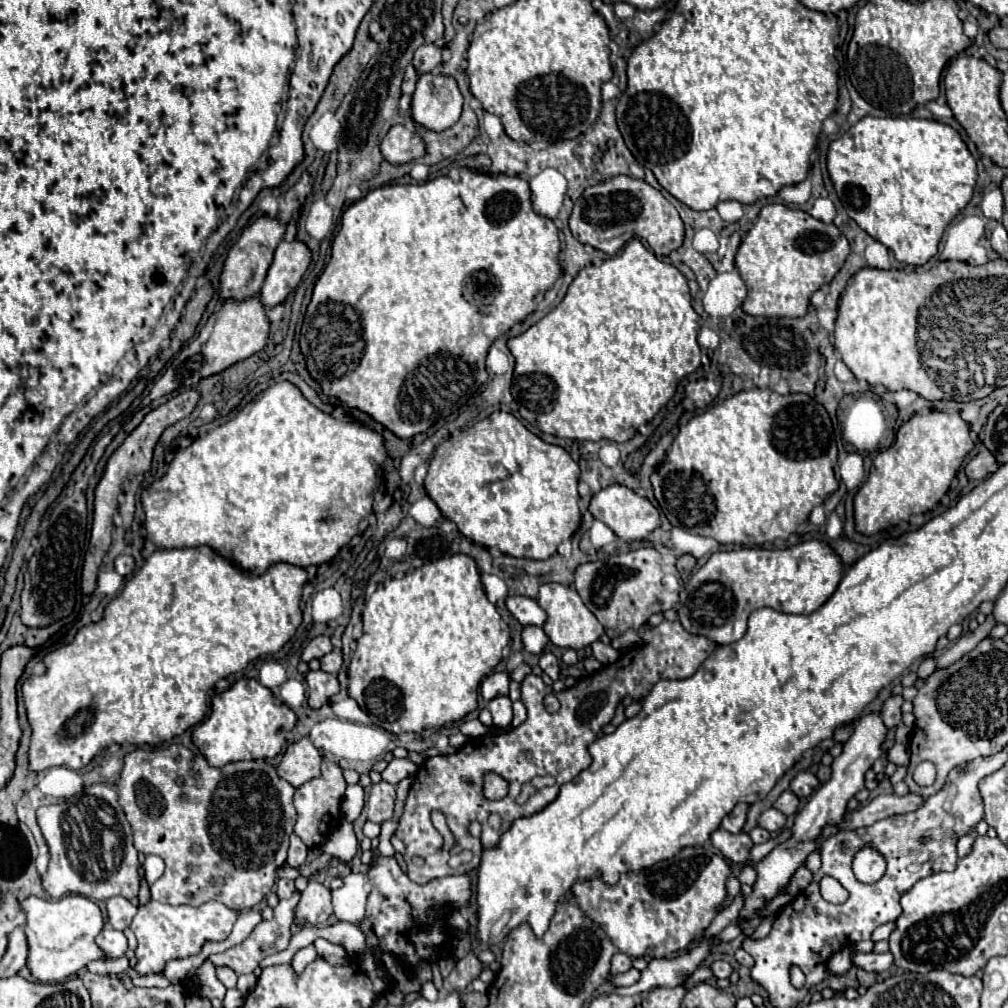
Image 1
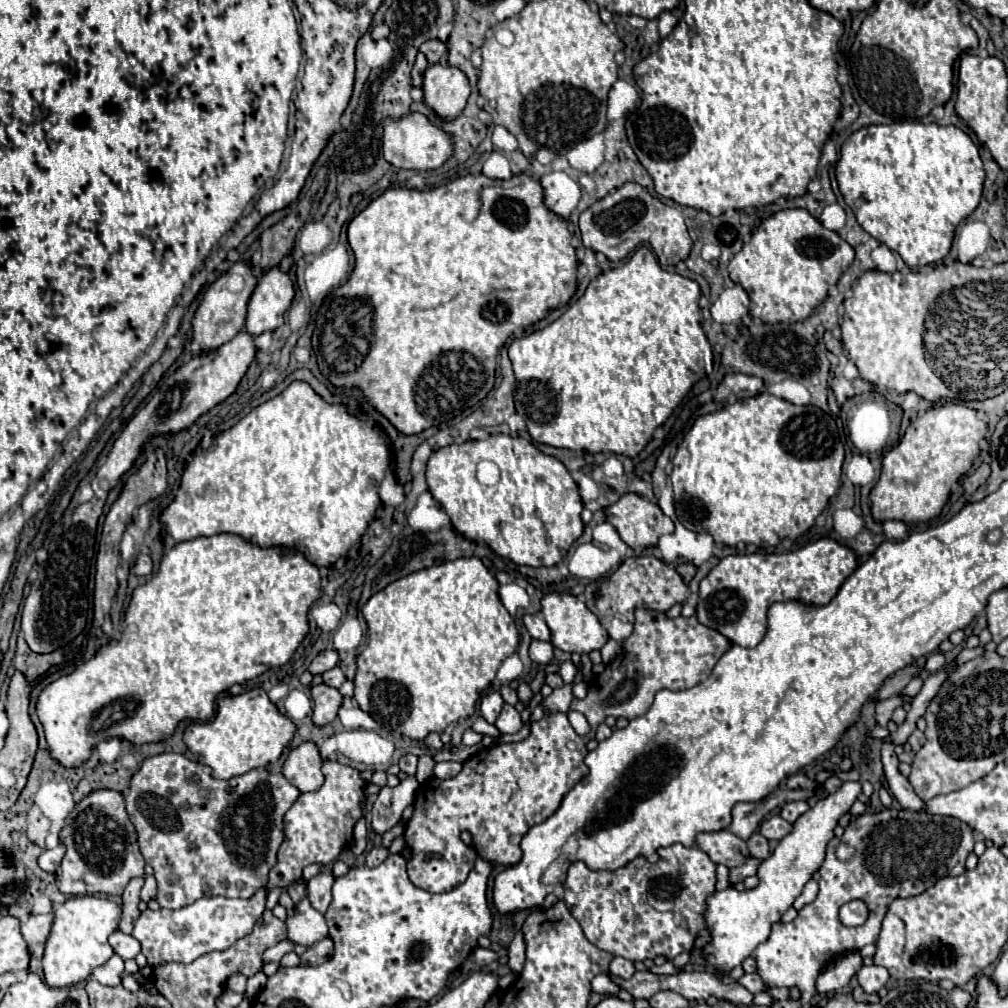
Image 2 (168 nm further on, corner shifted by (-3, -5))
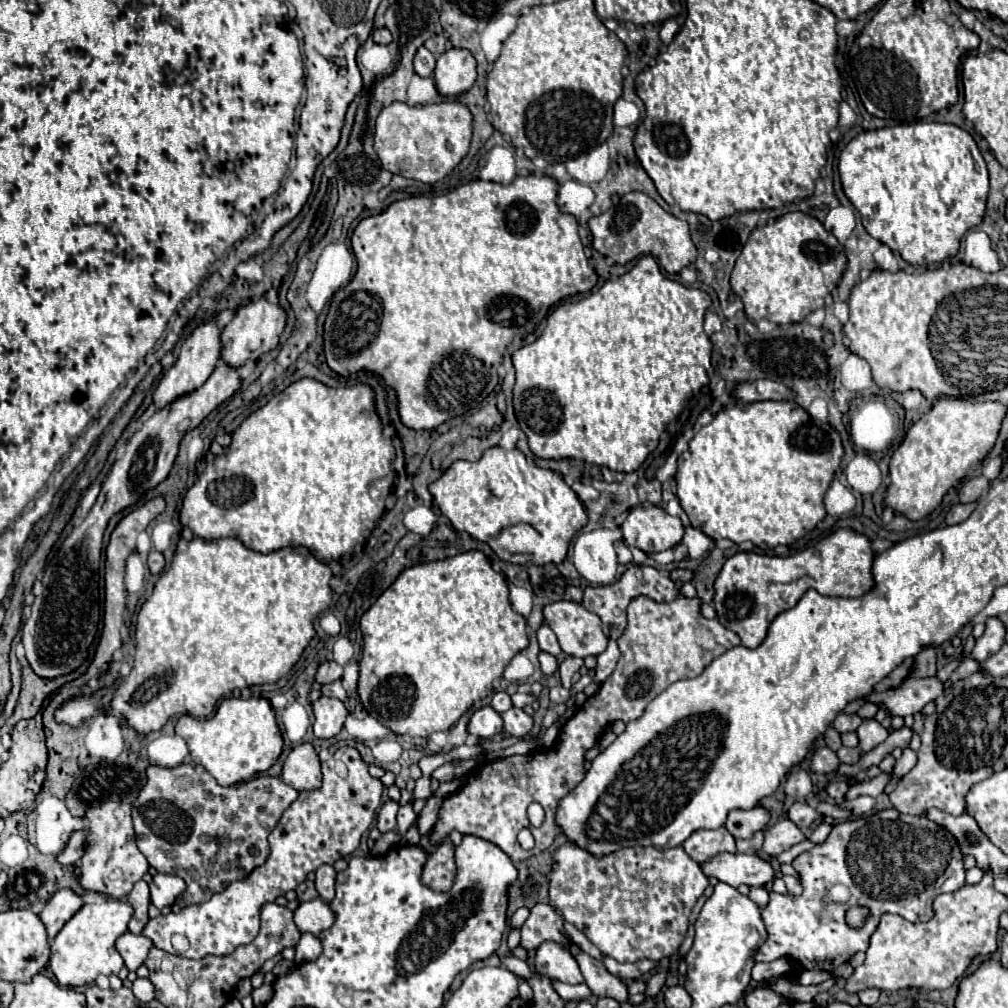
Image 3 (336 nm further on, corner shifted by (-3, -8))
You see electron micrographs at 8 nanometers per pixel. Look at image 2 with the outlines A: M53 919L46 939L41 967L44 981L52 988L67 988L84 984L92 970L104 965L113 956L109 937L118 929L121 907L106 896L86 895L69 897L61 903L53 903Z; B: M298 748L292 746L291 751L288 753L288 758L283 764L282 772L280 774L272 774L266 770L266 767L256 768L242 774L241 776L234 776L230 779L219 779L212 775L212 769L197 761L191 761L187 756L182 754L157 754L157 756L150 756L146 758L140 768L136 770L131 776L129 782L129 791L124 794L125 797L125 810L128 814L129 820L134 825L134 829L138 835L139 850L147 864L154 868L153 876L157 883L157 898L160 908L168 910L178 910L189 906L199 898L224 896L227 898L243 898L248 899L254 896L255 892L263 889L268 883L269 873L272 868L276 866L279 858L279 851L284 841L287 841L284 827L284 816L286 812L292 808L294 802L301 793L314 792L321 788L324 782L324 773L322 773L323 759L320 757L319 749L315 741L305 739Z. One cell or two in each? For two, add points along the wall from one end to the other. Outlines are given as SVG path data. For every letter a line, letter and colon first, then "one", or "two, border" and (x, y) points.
A: one
B: two, border (281, 772), (291, 783), (300, 793)

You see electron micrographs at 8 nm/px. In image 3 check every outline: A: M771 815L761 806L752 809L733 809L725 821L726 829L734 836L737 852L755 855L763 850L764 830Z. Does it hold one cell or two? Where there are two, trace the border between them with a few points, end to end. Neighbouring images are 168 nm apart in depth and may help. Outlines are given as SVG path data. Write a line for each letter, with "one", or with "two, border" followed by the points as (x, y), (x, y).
A: two, border (762, 830), (758, 830), (746, 838), (735, 839)

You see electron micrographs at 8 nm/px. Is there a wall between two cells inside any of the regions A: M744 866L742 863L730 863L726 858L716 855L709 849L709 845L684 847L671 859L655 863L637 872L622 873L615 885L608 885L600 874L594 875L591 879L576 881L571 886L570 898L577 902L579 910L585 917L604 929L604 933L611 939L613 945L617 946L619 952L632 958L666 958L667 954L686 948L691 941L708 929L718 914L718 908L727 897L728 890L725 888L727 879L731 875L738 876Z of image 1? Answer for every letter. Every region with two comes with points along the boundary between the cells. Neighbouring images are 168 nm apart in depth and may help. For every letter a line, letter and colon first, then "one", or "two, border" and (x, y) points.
A: one

